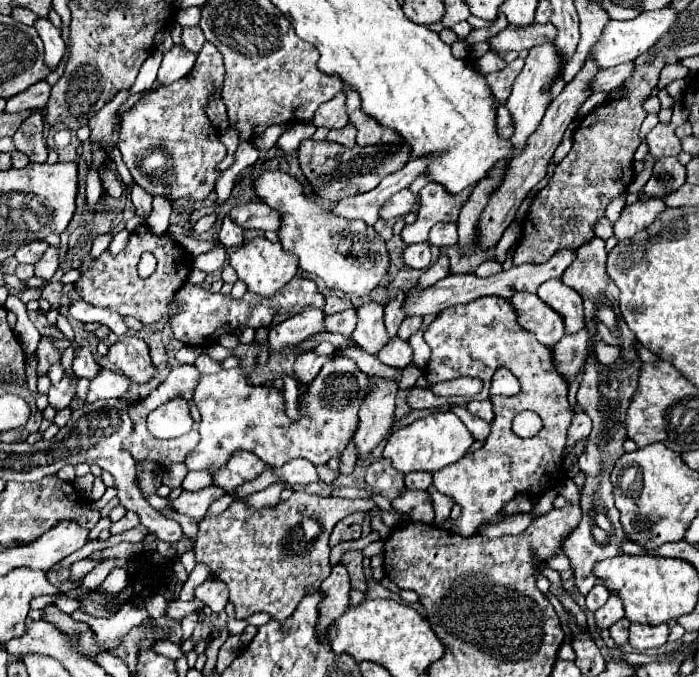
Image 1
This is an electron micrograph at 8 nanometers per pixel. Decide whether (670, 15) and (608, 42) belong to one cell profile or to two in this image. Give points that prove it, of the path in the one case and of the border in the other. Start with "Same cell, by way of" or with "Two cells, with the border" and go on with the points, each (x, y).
Same cell, by way of (612, 48)

